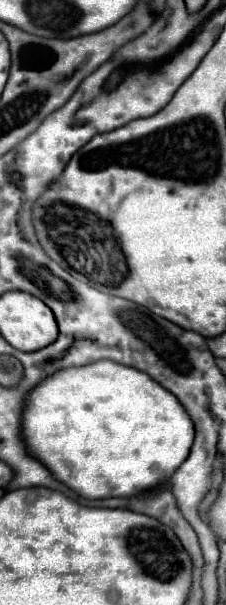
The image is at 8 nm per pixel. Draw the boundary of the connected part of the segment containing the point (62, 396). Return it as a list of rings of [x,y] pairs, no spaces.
[[[99,360],[79,368],[65,368],[29,392],[23,410],[23,438],[27,438],[29,454],[83,498],[131,498],[169,480],[173,470],[187,460],[195,426],[187,410],[183,410],[183,404],[151,376],[137,368]]]

